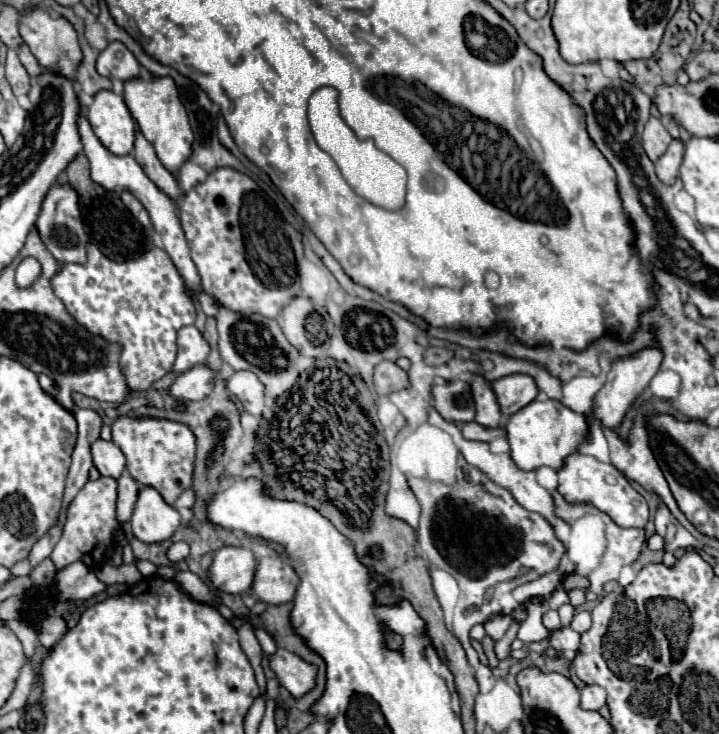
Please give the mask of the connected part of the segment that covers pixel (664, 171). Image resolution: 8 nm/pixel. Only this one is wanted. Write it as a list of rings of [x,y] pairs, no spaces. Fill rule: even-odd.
[[[672,139],[668,151],[656,161],[656,175],[662,183],[668,183],[668,185],[676,183],[682,157],[684,157],[684,143],[680,139]]]

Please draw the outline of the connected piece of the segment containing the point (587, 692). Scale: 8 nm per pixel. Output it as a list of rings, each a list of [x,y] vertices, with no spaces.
[[[586,685],[580,691],[580,705],[582,709],[598,711],[600,707],[606,705],[606,691],[600,685]]]

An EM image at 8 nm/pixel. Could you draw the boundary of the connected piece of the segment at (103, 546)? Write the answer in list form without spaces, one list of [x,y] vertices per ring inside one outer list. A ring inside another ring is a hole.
[[[110,477],[88,481],[80,489],[80,493],[68,505],[62,537],[52,551],[52,561],[58,569],[72,561],[84,561],[86,565],[100,565],[104,561],[108,543],[114,543],[114,529],[116,529],[114,505],[116,505],[116,481]]]

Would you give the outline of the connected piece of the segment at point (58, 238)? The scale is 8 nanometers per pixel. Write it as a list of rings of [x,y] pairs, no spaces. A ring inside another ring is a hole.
[[[54,185],[44,199],[40,217],[36,221],[38,233],[44,241],[44,245],[48,247],[48,251],[62,263],[84,263],[84,255],[86,255],[86,231],[84,231],[84,223],[82,223],[82,213],[80,213],[80,205],[78,205],[78,195],[72,187],[60,187]]]

